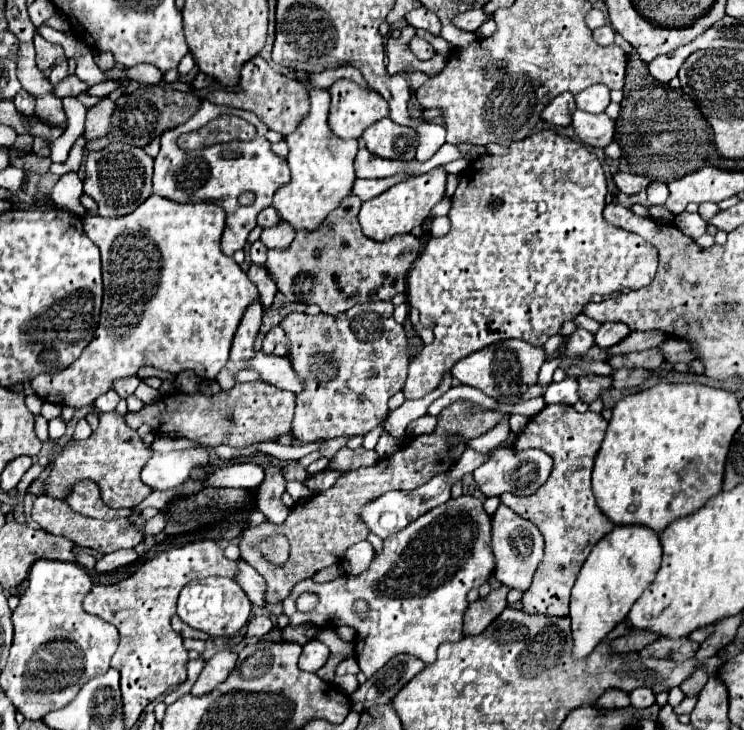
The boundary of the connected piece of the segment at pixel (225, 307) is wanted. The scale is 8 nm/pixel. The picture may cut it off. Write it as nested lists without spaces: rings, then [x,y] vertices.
[[[149,196],[137,210],[121,218],[83,216],[87,236],[99,246],[103,260],[103,308],[93,340],[83,354],[63,372],[37,376],[31,386],[35,394],[59,406],[89,406],[105,394],[115,380],[135,376],[141,366],[153,366],[167,372],[193,370],[203,380],[215,380],[225,366],[233,336],[245,310],[257,302],[257,288],[249,282],[239,264],[225,256],[219,240],[225,226],[225,212],[211,202],[177,204],[161,196]]]

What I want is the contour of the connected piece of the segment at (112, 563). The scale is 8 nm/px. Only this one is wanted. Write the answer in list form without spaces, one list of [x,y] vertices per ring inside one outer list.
[[[117,550],[117,552],[113,552],[113,554],[105,554],[105,556],[97,562],[95,570],[97,570],[97,572],[111,572],[111,570],[117,570],[117,568],[121,568],[121,566],[127,566],[127,564],[135,562],[137,558],[139,558],[139,556],[137,556],[135,550]]]

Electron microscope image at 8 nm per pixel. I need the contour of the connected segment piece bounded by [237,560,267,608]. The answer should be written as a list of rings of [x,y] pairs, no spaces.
[[[239,560],[239,576],[237,576],[237,584],[245,590],[245,594],[249,596],[251,604],[265,608],[265,580],[257,574],[257,570],[253,566],[249,566],[247,562]]]

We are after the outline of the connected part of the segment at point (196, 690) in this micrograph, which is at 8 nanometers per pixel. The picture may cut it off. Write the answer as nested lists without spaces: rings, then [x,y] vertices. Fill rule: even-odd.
[[[221,650],[217,652],[201,670],[197,682],[191,688],[193,696],[203,696],[207,692],[213,692],[235,668],[237,662],[237,654],[231,650]]]

